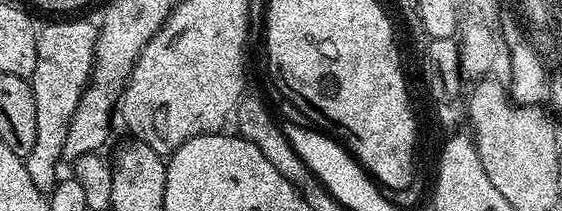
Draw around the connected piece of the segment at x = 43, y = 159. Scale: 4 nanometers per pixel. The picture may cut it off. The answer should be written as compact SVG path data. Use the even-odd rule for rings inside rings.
M55 19L52 25L47 25L37 33L37 67L33 67L33 75L29 79L33 91L33 103L37 103L37 140L33 143L33 151L25 159L29 179L39 189L50 191L55 185L57 174L55 164L63 161L63 148L69 131L69 123L77 111L77 103L81 99L83 90L87 88L91 79L91 70L95 67L95 44L99 38L96 22L67 21L71 19Z

